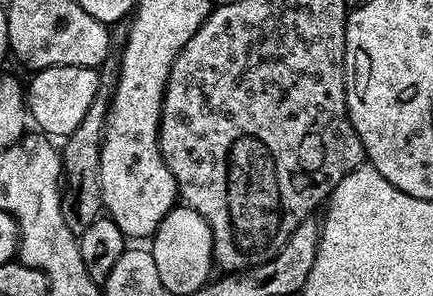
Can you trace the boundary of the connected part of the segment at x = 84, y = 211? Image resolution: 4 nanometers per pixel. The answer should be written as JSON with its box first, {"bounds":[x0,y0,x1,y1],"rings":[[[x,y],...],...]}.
{"bounds":[61,60,118,235],"rings":[[[107,60],[101,66],[100,80],[96,99],[92,99],[92,107],[80,119],[76,131],[72,131],[64,138],[61,146],[62,154],[62,214],[64,223],[68,223],[68,231],[80,235],[88,231],[88,226],[96,223],[96,219],[103,216],[102,192],[100,191],[100,147],[106,131],[106,116],[110,113],[110,99],[114,96],[114,82],[118,76],[117,60]]]}

